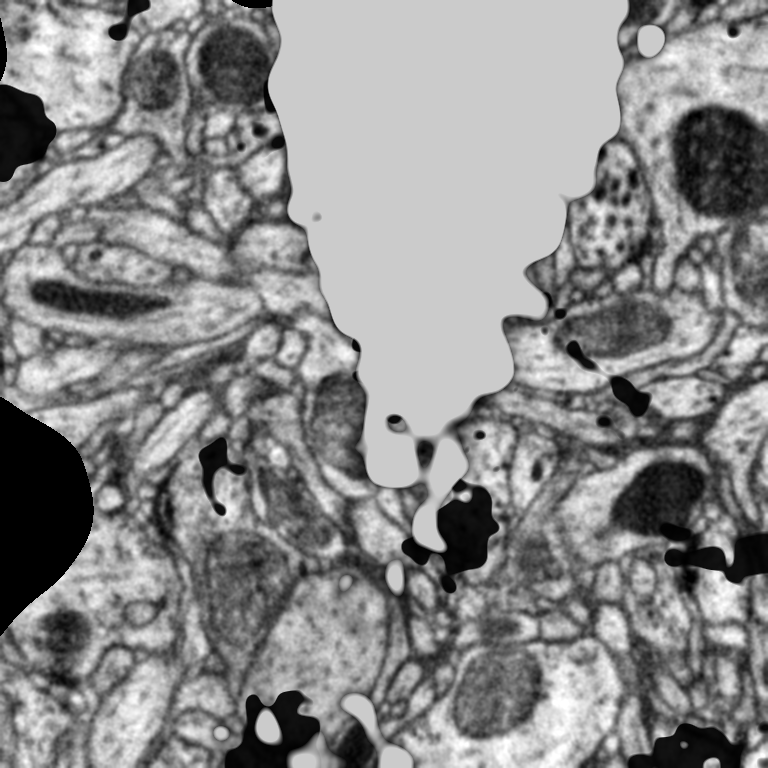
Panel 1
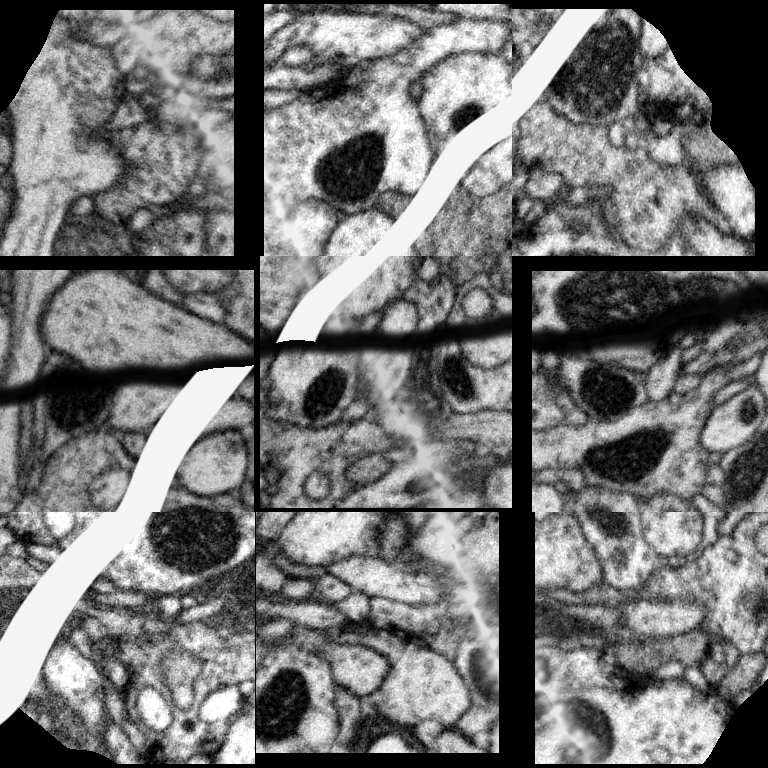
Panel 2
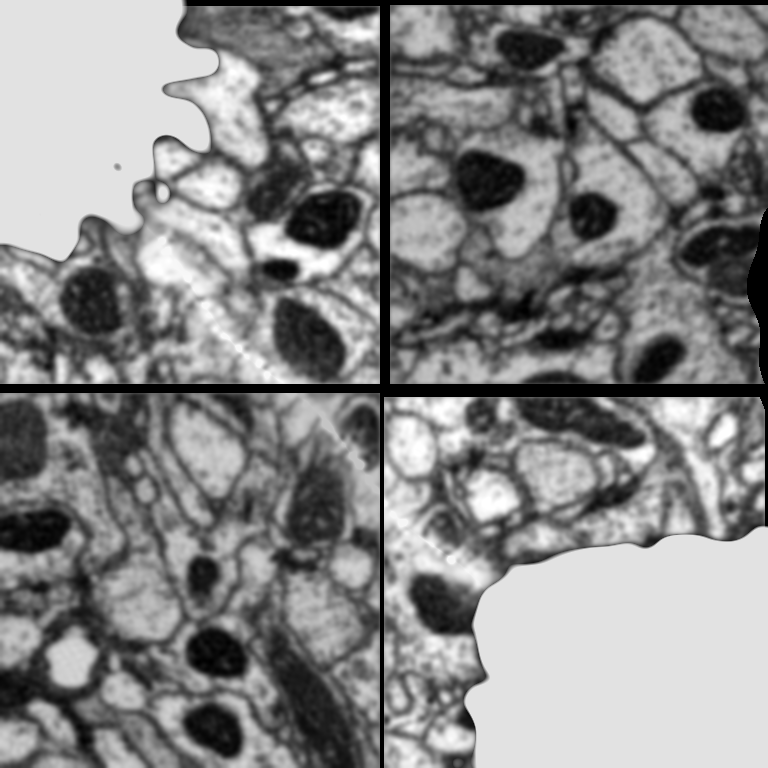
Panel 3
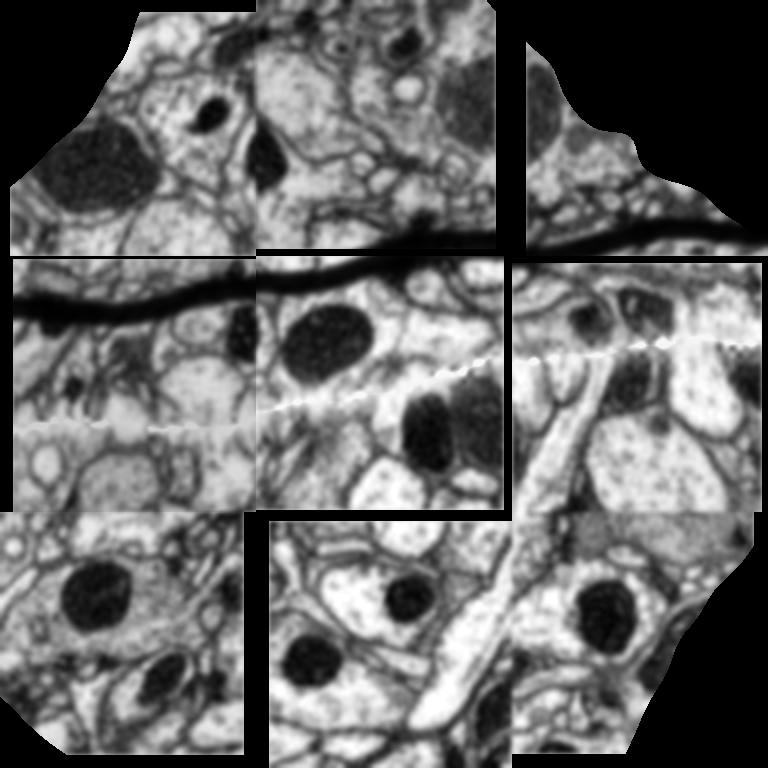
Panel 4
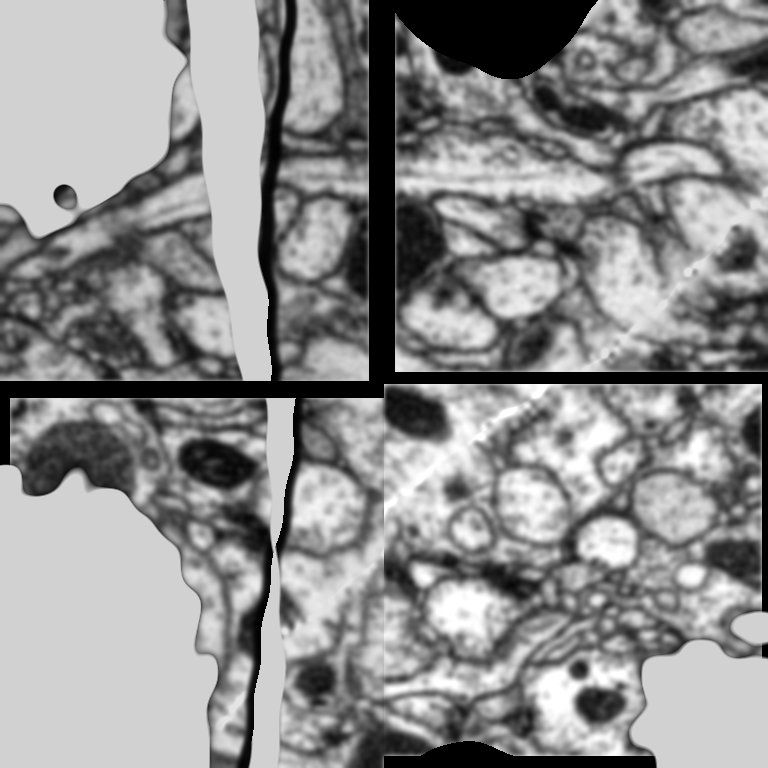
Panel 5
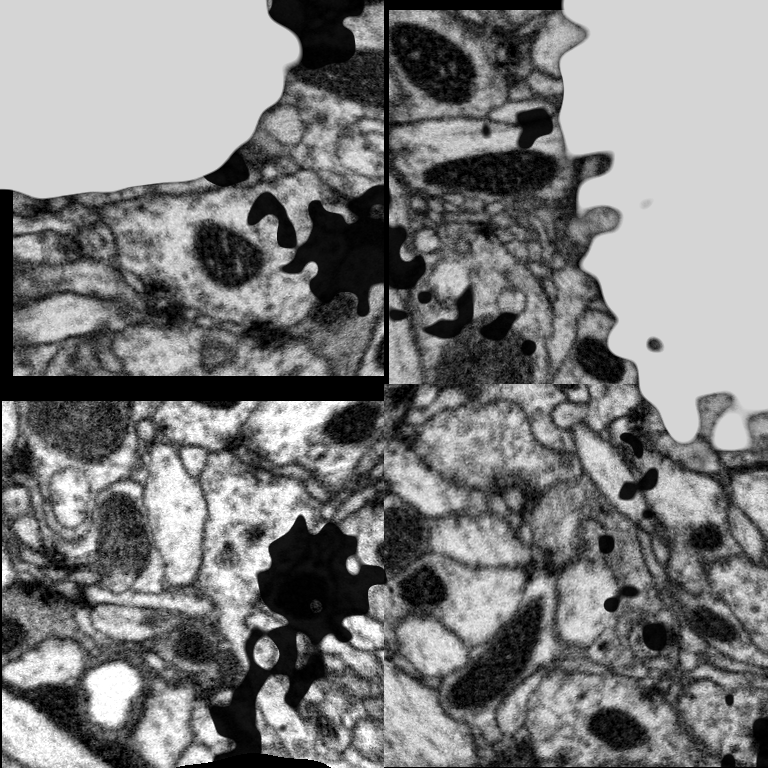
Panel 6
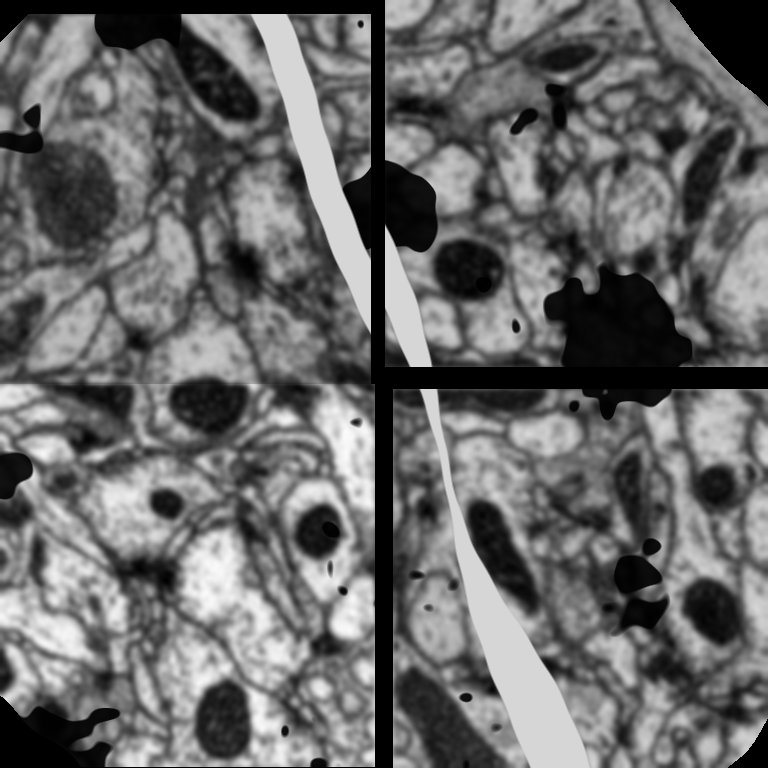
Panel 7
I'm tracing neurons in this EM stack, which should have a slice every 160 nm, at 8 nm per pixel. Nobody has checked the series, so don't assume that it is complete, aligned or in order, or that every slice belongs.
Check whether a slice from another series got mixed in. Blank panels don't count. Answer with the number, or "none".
1

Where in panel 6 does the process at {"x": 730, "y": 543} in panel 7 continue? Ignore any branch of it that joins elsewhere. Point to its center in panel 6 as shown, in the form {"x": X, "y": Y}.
{"x": 751, "y": 538}

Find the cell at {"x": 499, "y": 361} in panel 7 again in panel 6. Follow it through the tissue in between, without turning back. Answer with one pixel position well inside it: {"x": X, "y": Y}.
{"x": 529, "y": 640}

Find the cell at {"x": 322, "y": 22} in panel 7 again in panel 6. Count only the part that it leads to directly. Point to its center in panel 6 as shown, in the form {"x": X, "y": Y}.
{"x": 545, "y": 86}

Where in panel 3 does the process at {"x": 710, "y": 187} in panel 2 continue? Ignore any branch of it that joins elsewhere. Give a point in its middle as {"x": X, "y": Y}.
{"x": 727, "y": 427}

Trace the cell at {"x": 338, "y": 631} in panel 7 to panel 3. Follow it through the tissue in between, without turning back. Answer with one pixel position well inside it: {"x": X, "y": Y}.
{"x": 489, "y": 494}

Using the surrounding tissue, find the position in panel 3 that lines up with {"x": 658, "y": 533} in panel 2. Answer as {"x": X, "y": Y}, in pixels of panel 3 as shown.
{"x": 396, "y": 679}

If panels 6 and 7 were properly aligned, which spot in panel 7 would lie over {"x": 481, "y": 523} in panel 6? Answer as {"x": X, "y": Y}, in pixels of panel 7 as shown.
{"x": 549, "y": 273}

